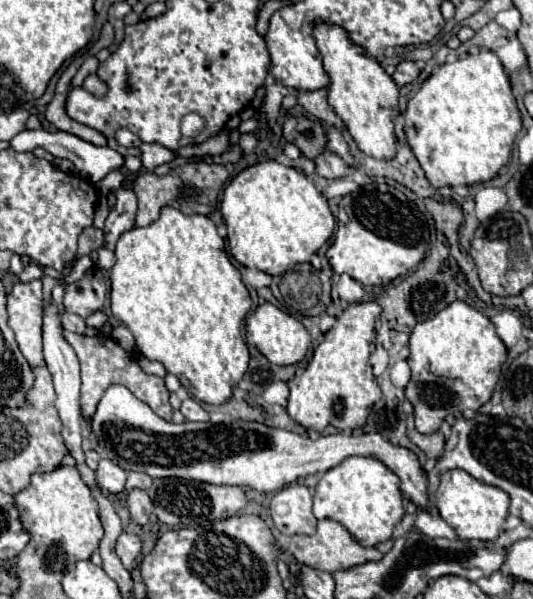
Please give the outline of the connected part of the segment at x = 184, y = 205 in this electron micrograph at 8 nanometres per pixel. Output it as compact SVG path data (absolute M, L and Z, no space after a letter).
M184 164L182 168L172 168L164 176L142 172L134 180L134 192L138 196L136 226L148 226L158 216L162 206L172 206L184 214L212 214L218 204L218 194L228 180L228 170L220 164Z

